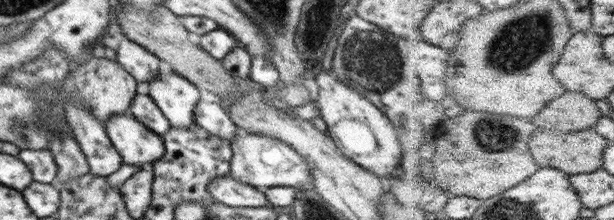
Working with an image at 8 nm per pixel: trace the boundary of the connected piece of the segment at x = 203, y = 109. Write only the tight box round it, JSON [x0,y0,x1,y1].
[194,100,239,141]

